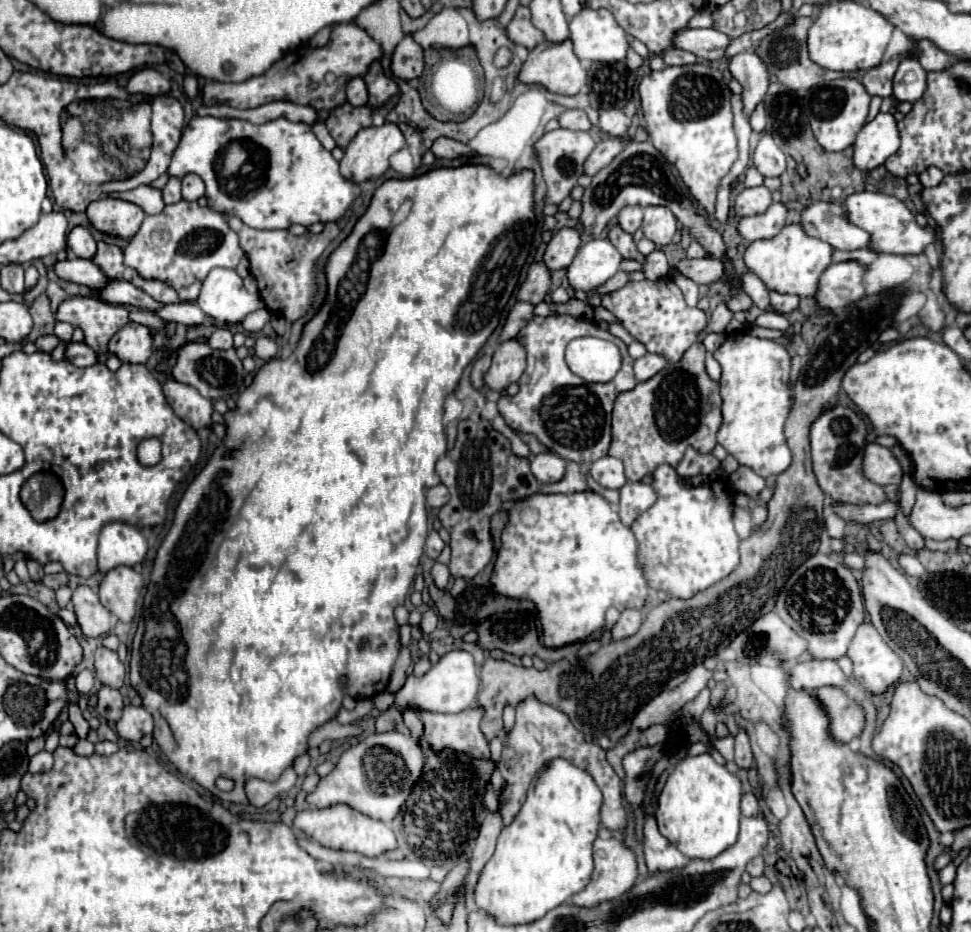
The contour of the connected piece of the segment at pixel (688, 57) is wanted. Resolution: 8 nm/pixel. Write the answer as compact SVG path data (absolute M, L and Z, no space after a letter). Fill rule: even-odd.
M670 47L662 53L666 65L692 65L696 63L696 55L692 55L690 51L678 49L678 47Z

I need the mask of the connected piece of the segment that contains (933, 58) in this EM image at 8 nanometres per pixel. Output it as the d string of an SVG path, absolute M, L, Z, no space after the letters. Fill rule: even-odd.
M920 40L916 43L916 57L927 72L940 71L952 65L951 56L944 51L940 51L932 41ZM920 49L920 56L919 56Z

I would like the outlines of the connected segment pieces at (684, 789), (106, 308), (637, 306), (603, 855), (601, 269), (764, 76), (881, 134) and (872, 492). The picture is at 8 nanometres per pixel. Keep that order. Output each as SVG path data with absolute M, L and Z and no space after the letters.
M708 753L682 759L658 799L656 821L660 833L690 859L712 859L736 843L742 787L736 775L718 765Z
M70 297L62 301L56 309L56 319L80 327L86 335L84 343L100 357L108 355L108 341L130 321L124 305L114 305L96 297Z
M644 279L642 281L632 281L626 287L604 295L602 299L602 307L608 309L610 313L614 313L620 323L624 325L624 329L640 343L644 343L644 347L650 353L658 353L664 355L668 359L668 363L678 363L680 357L684 355L684 351L698 341L698 335L704 331L708 317L704 311L700 311L698 307L688 307L682 291L676 287L676 283L672 279L656 279L651 281Z
M610 837L610 839L596 839L594 841L594 871L588 887L584 891L576 893L572 901L580 907L594 907L600 901L610 901L620 897L624 891L628 891L636 881L638 881L638 863L634 851L624 843L624 839Z
M608 239L584 243L568 267L568 281L576 291L592 291L618 273L622 255Z
M746 51L740 55L734 55L728 65L732 77L742 83L742 99L744 99L744 109L750 115L754 107L764 99L766 89L770 85L770 73L768 65L754 53Z
M878 113L868 121L854 143L854 163L862 171L884 165L884 161L894 155L900 147L898 121L892 113Z
M834 407L824 411L810 429L810 445L812 445L812 461L814 475L824 493L828 493L836 501L852 503L852 505L880 505L886 501L884 487L868 481L862 473L862 457L866 447L866 423L860 415L848 407Z

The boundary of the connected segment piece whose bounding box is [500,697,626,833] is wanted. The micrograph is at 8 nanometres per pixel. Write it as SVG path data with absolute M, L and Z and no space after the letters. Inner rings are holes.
M526 697L524 701L520 701L516 705L516 725L506 735L506 741L504 741L504 751L502 751L502 761L500 761L500 771L504 777L504 797L506 797L506 805L502 807L504 821L512 821L516 817L522 803L526 801L526 793L528 793L532 779L556 757L562 757L592 775L594 783L600 787L602 797L604 797L602 809L600 809L600 825L604 829L624 833L626 809L622 805L620 779L614 773L614 769L610 767L610 763L606 761L606 751L598 743L588 741L582 735L582 731L578 731L570 723L570 719L568 719L568 715L564 715L564 711L560 711L552 705L540 703L536 697Z

